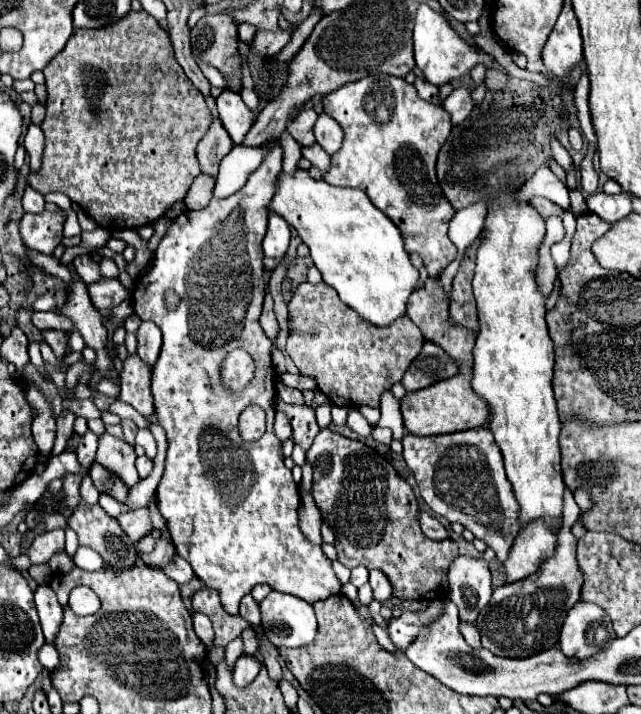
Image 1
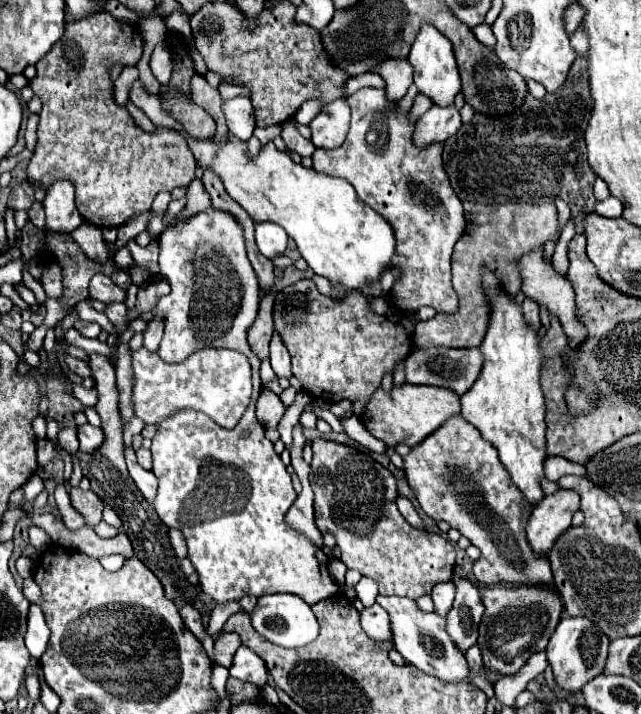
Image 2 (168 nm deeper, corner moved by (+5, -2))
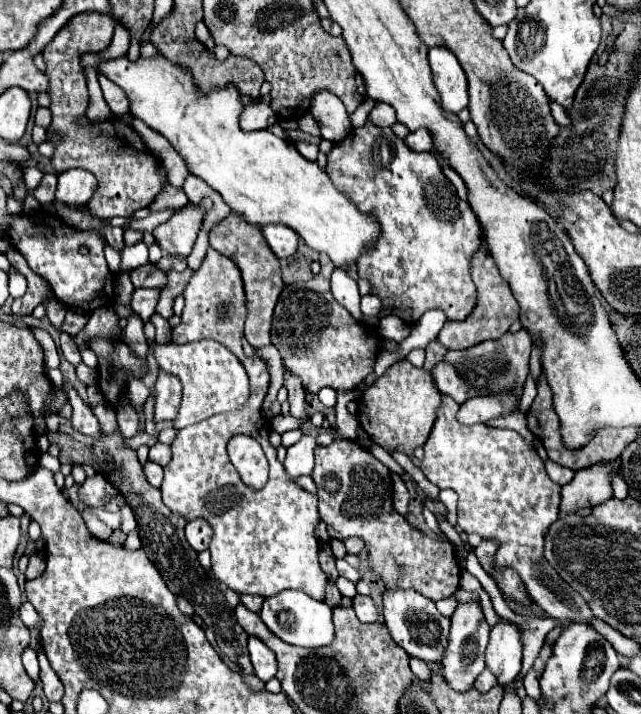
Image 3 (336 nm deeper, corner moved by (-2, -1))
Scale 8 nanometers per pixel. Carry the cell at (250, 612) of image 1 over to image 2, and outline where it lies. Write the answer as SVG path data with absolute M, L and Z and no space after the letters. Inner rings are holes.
M226 602L226 604L216 604L214 610L212 610L212 616L210 616L210 634L214 636L214 632L220 632L222 630L222 622L226 622L232 614L240 612L240 604L238 602Z

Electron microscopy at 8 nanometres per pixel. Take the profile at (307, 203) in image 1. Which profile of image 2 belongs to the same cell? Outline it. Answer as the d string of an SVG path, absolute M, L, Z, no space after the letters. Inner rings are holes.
M134 80L132 88L130 88L130 102L136 108L140 108L152 120L154 126L166 128L166 130L176 130L180 136L184 136L198 166L202 166L204 170L206 168L212 170L222 180L230 198L236 200L254 222L274 222L274 224L282 226L288 232L288 236L296 242L302 258L308 262L308 266L314 270L314 274L326 276L332 282L340 282L348 290L358 290L366 282L378 280L378 276L390 266L390 258L394 256L394 244L396 244L392 228L378 212L368 208L358 198L358 194L350 182L332 178L332 176L324 176L324 174L316 172L314 168L304 168L302 164L296 164L288 152L280 152L272 142L262 144L260 152L254 158L250 158L248 144L240 142L238 138L232 138L232 134L228 134L220 142L216 142L214 138L206 138L206 140L192 138L184 132L184 128L180 128L180 124L176 122L176 118L172 118L172 114L166 114L166 110L162 108L160 94L150 94L142 86L140 80Z

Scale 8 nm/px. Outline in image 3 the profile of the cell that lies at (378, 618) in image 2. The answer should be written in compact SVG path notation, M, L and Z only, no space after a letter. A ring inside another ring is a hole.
M355 595L353 597L353 607L355 607L355 613L357 613L359 621L363 621L363 623L377 623L379 611L377 611L377 607L375 607L371 597Z

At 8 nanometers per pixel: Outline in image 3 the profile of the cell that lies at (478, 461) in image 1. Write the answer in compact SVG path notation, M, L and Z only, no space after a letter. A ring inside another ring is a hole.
M443 397L433 431L423 445L423 475L439 489L453 489L459 495L459 527L483 539L497 541L493 571L515 571L531 599L549 615L567 623L589 623L589 605L575 593L545 559L545 533L559 517L559 485L553 483L535 453L519 433L487 425L465 427L457 421L459 405Z

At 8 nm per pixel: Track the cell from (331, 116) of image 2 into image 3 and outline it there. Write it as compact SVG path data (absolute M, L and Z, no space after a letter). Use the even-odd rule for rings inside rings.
M319 91L313 97L309 111L321 127L321 137L331 143L343 141L343 137L347 137L347 133L351 133L351 129L353 129L343 101L339 97L335 97L333 93Z

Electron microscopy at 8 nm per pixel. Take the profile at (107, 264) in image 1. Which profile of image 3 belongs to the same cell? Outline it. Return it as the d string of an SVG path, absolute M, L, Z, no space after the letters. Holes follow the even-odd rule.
M151 263L133 269L129 273L129 277L135 287L163 287L167 281L167 275L159 269L155 269Z

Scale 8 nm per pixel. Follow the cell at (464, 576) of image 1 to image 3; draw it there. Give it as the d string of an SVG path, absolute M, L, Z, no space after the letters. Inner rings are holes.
M467 601L467 603L457 605L457 609L451 617L447 657L443 657L443 661L441 661L441 673L453 689L467 689L467 685L473 685L475 677L483 671L485 647L489 643L489 631L491 631L491 627L485 621L485 615L483 615L479 601Z

